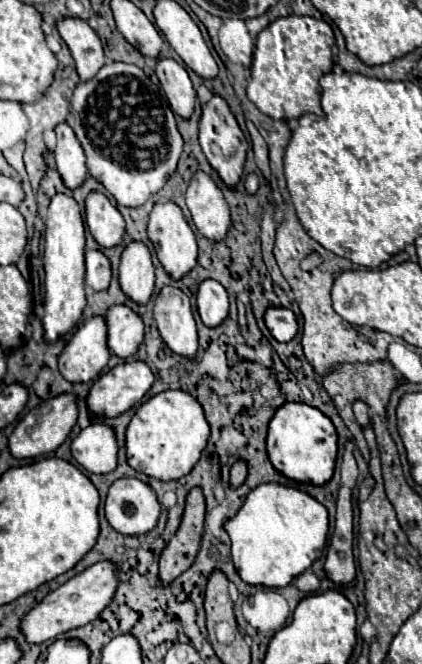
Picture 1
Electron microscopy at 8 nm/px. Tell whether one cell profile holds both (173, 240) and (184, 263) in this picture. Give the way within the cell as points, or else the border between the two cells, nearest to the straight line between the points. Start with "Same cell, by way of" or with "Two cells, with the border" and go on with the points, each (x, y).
Same cell, by way of (175, 252)

